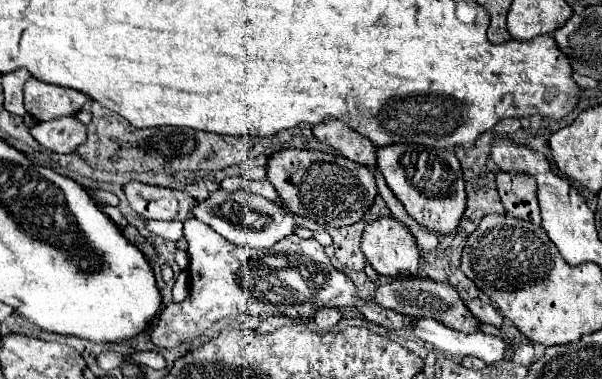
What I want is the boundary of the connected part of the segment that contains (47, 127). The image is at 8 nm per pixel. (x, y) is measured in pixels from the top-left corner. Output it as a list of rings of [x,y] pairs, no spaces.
[[[64,116],[48,122],[38,122],[30,128],[30,134],[44,148],[58,154],[70,154],[86,140],[86,126],[74,116]]]

